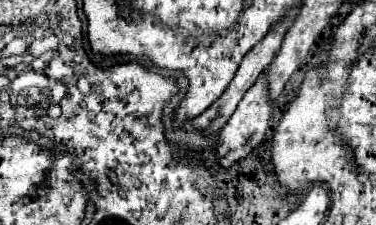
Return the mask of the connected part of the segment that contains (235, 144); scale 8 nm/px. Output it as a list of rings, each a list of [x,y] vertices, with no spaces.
[[[261,74],[259,80],[255,82],[255,86],[251,86],[247,90],[247,94],[239,102],[237,110],[233,112],[233,116],[229,118],[229,122],[225,124],[225,128],[219,134],[219,142],[217,142],[217,150],[215,150],[217,164],[223,170],[227,170],[233,164],[237,164],[241,158],[249,156],[263,142],[263,136],[269,128],[269,120],[271,120],[271,102],[267,98],[267,82],[263,80],[263,74]]]

